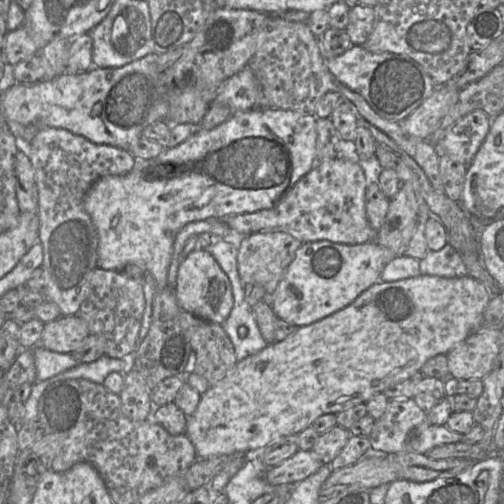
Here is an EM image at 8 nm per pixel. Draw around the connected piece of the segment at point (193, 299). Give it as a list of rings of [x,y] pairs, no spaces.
[[[194,250],[181,263],[176,281],[176,296],[182,310],[213,323],[222,324],[233,307],[230,280],[215,258],[206,250]]]

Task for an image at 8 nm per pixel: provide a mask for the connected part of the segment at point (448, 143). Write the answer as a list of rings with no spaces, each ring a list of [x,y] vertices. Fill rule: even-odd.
[[[474,110],[448,130],[445,138],[435,145],[436,151],[469,166],[490,130],[491,120],[485,111]]]

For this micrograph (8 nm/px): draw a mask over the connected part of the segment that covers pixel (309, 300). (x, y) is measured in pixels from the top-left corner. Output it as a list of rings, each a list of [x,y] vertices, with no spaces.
[[[321,240],[302,243],[272,294],[271,308],[279,319],[296,326],[312,324],[351,304],[363,291],[380,280],[386,265],[397,256],[395,252],[377,242],[348,245]]]

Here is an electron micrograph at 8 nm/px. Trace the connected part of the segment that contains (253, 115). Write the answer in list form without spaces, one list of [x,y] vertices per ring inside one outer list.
[[[254,109],[233,112],[227,121],[214,129],[198,129],[184,142],[166,148],[155,158],[135,157],[134,167],[129,173],[99,179],[85,196],[85,210],[99,236],[98,268],[122,271],[126,265],[135,264],[154,277],[157,291],[162,290],[168,286],[167,275],[175,237],[185,225],[272,208],[315,166],[318,160],[317,137],[314,114]]]

